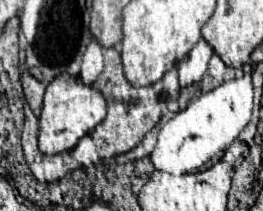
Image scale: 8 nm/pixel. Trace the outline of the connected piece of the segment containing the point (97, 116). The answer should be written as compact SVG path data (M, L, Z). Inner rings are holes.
M69 74L57 76L47 86L43 110L39 116L39 150L43 154L61 154L73 150L83 136L91 134L95 126L103 122L105 116L107 116L107 104L97 88L85 86Z

